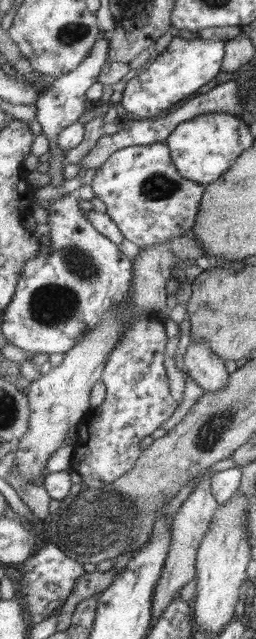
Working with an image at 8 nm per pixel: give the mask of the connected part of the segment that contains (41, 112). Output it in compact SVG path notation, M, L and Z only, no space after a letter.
M99 35L95 43L93 43L91 51L87 54L83 62L79 64L78 68L75 68L75 70L68 72L64 76L59 76L53 84L50 84L48 90L44 90L44 92L39 92L38 94L35 103L36 120L43 127L43 134L49 140L49 152L52 156L49 158L50 168L47 173L51 177L51 185L61 185L65 181L65 176L63 175L63 162L65 162L63 150L57 148L55 141L63 128L78 122L79 118L90 109L86 93L93 84L98 82L100 69L103 68L103 64L108 60L108 54L108 36L103 37Z

